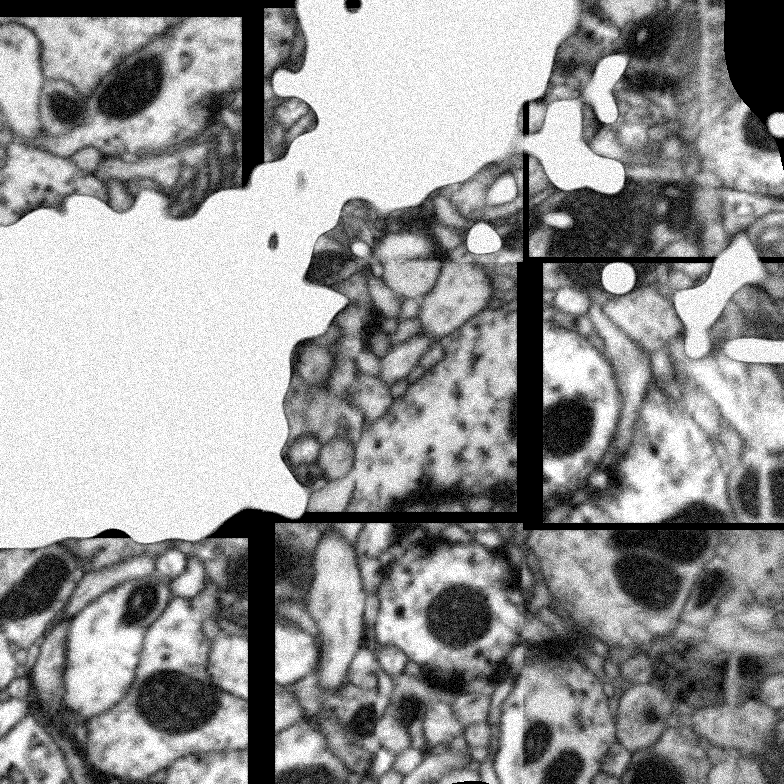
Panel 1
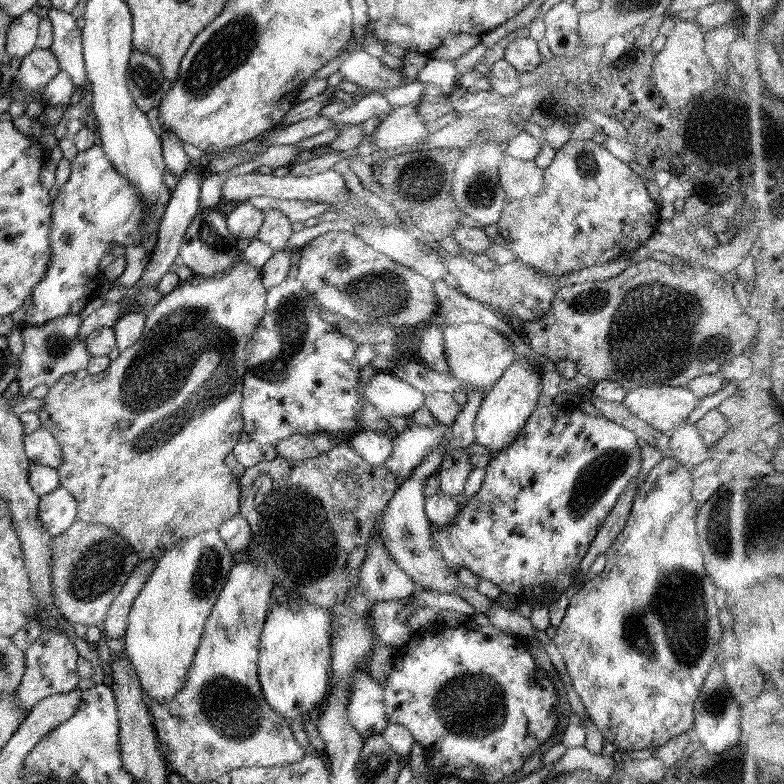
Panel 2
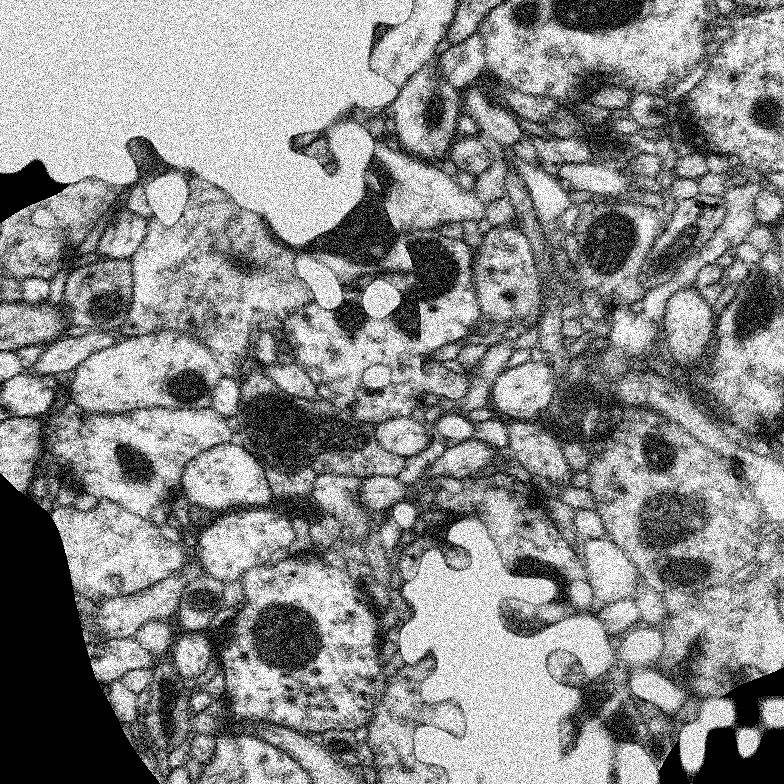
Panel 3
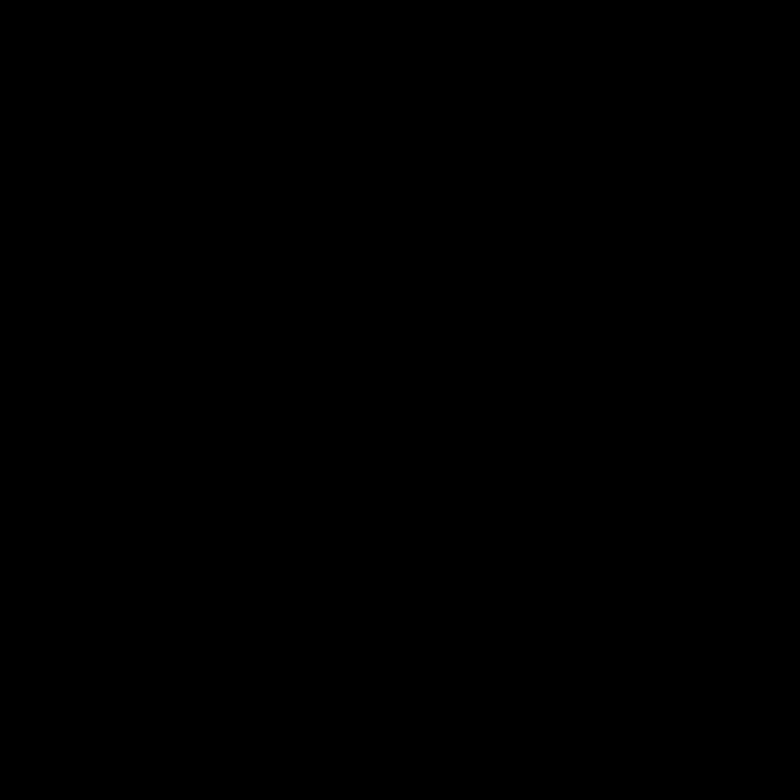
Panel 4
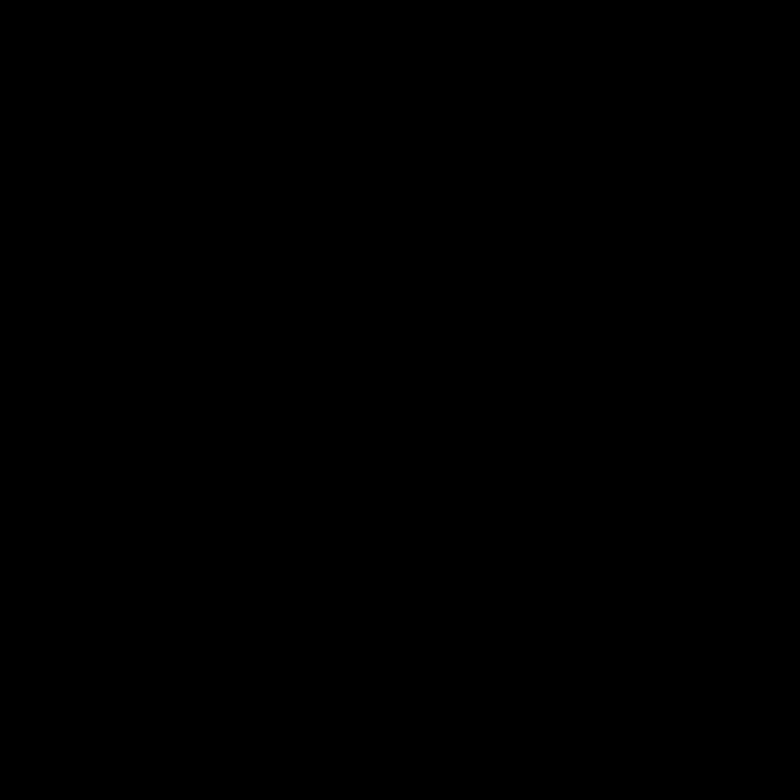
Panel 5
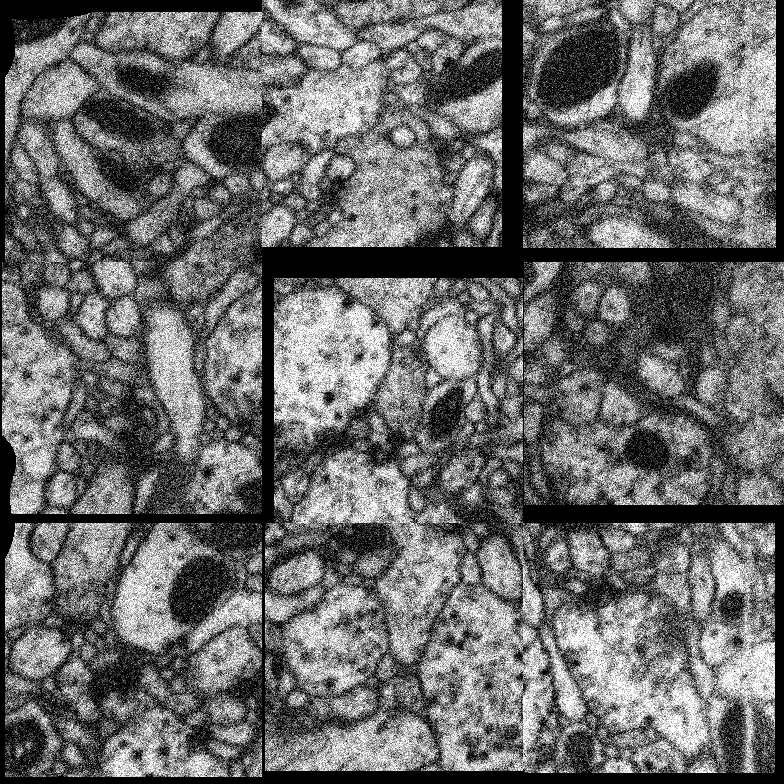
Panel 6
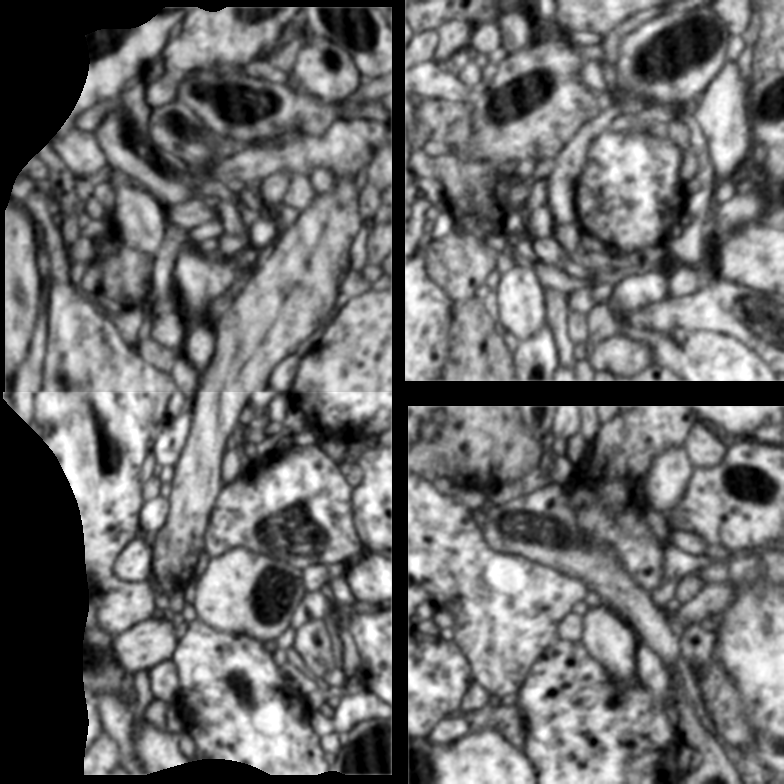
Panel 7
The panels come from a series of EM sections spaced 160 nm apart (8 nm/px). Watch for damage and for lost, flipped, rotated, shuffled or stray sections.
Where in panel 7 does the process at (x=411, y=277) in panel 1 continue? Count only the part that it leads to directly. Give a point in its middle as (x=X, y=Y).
(x=520, y=301)

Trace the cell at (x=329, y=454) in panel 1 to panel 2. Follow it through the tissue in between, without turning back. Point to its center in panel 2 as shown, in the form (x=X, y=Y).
(x=407, y=449)

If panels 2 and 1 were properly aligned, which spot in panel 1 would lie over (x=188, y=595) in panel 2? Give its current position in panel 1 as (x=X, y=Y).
(x=125, y=611)

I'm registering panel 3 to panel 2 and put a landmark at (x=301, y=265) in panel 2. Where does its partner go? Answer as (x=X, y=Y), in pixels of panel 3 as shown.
(x=478, y=243)

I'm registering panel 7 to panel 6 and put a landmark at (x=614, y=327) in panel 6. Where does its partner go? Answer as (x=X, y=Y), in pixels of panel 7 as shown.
(x=690, y=334)

